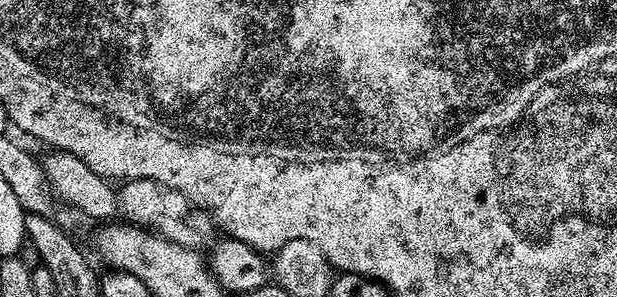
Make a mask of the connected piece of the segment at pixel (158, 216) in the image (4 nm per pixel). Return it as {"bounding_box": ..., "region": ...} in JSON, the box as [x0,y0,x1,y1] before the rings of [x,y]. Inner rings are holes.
{"bounding_box":[117,178,213,250],"region":[[[149,178],[129,180],[118,189],[117,197],[122,219],[136,228],[146,229],[175,244],[196,250],[202,249],[202,244],[206,245],[212,239],[213,221],[210,212],[195,207],[183,194],[169,186]]]}

